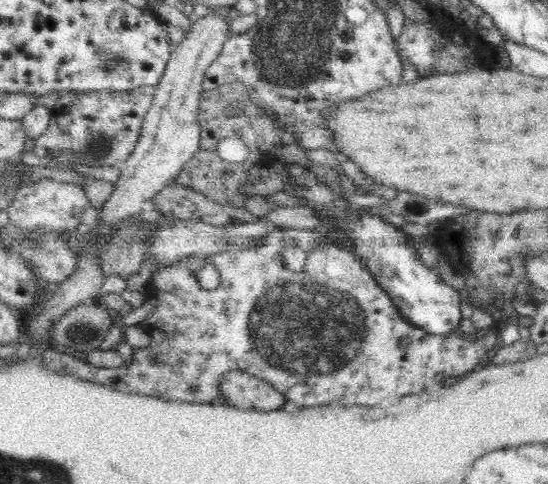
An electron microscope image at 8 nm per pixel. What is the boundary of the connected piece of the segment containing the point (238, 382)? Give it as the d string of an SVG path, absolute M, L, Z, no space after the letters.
M238 370L224 374L220 394L239 410L275 410L288 403L266 380Z

